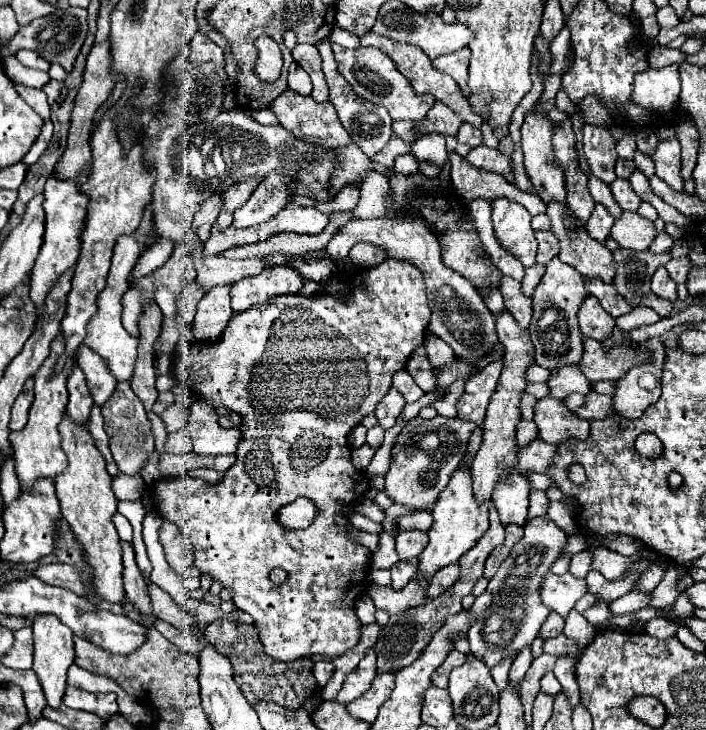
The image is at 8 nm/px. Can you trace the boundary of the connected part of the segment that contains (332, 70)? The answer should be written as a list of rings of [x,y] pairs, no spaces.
[[[326,38],[322,40],[322,44],[318,44],[318,50],[320,50],[320,56],[324,60],[324,76],[326,76],[326,82],[328,82],[328,88],[330,88],[330,102],[334,104],[336,112],[338,112],[338,118],[342,122],[342,126],[346,128],[346,132],[350,134],[352,142],[356,142],[360,146],[360,150],[366,154],[366,156],[374,156],[378,154],[390,140],[392,136],[392,120],[390,120],[390,114],[386,108],[382,106],[376,106],[368,100],[362,100],[360,96],[354,94],[354,90],[350,88],[350,84],[338,74],[338,68],[336,68],[336,60],[334,60],[334,54],[332,54],[332,42]]]

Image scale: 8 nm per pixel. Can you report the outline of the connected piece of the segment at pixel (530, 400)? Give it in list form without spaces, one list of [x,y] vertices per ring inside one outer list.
[[[524,392],[524,396],[522,396],[522,416],[526,420],[532,420],[532,416],[534,416],[534,406],[536,406],[534,402],[538,402],[538,398]]]

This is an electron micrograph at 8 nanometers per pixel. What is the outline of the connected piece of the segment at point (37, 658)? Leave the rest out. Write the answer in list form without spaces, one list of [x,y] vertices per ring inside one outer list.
[[[54,614],[36,616],[32,622],[34,630],[34,666],[32,670],[38,674],[38,680],[46,692],[48,706],[58,708],[62,704],[62,696],[66,690],[66,672],[74,662],[74,634],[66,628]]]

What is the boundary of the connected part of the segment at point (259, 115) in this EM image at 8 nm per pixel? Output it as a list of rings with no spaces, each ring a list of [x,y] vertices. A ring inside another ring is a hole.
[[[270,109],[255,110],[251,112],[251,116],[259,123],[264,126],[278,125],[276,116]]]

